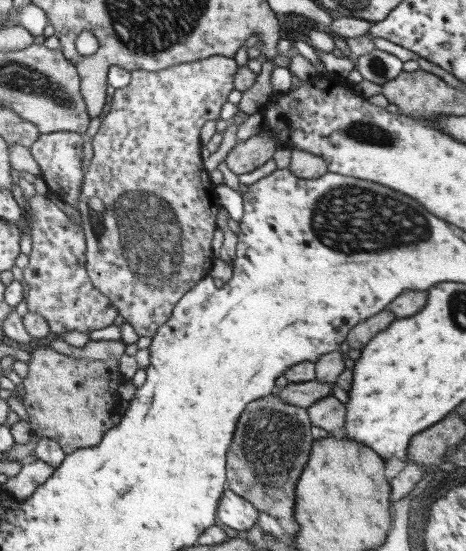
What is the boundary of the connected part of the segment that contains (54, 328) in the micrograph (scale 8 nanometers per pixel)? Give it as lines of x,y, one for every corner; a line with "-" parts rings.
34,194
26,202
23,210
24,220
28,216
28,223
32,227
32,250
29,263
23,269
23,279
30,286
27,297
28,311
41,315
48,323
52,332
62,335
67,331
82,331
89,334
91,331
104,329
114,323
118,317
117,309
108,297
94,287
86,269
85,233
80,224
74,224
57,206
49,196

